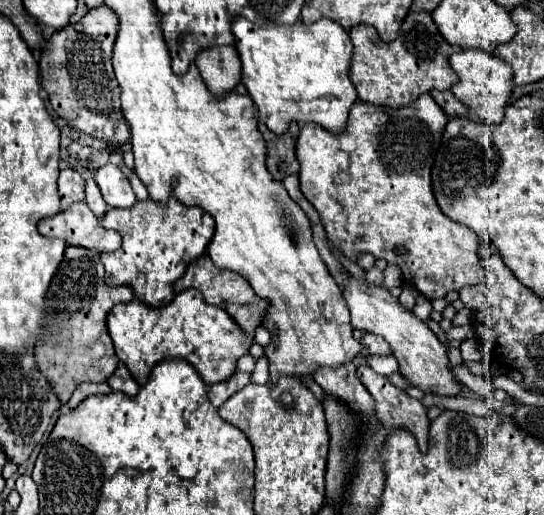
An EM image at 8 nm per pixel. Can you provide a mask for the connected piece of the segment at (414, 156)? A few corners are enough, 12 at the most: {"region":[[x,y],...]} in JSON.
{"region":[[429,93],[301,125],[301,191],[351,261],[427,299],[485,281],[431,191]]}

